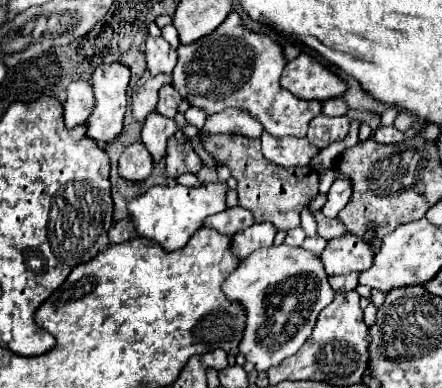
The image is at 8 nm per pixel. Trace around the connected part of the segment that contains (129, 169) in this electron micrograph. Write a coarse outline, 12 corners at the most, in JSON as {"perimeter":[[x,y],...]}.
{"perimeter":[[142,142],[130,144],[118,174],[140,182],[152,172],[152,156]]}

